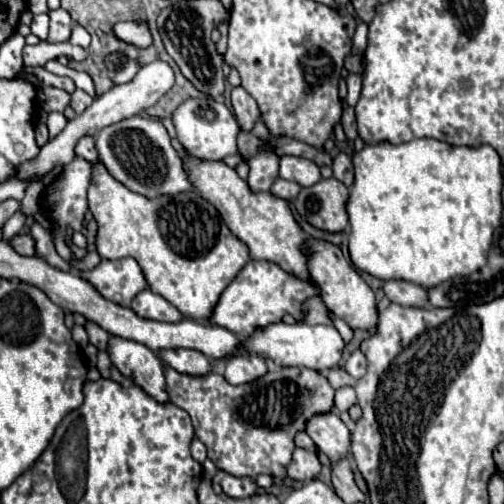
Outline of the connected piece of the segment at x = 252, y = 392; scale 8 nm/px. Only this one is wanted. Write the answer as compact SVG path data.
M165 367L165 379L171 403L177 403L191 415L195 435L207 447L207 455L217 469L253 481L259 473L283 479L295 449L295 435L305 431L313 415L329 413L335 407L335 391L325 375L305 367L267 371L267 375L245 385L229 385L223 375L213 371L193 377L171 367Z

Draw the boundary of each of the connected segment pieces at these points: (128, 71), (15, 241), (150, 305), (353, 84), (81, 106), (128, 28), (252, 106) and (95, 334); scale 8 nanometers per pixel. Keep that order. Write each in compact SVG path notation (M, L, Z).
M137 59L130 60L126 67L115 75L113 79L114 84L120 85L131 81L131 79L134 78L140 68L141 66Z
M25 233L25 235L15 235L13 239L11 239L11 247L19 253L19 255L23 255L23 257L31 257L31 255L35 255L35 241Z
M143 289L141 293L137 293L131 301L131 309L145 319L153 319L153 321L169 321L175 323L177 319L183 319L183 315L177 311L177 307L173 307L167 299L163 299L161 295Z
M349 73L347 77L347 103L353 107L361 95L361 75Z
M77 89L73 95L71 95L71 101L69 101L69 105L73 107L73 111L79 115L81 111L85 111L85 107L89 107L89 103L93 103L93 97L91 95L87 95L85 91L81 91L81 89Z
M117 23L117 27L113 27L115 35L127 43L133 43L141 49L151 45L151 33L147 29L145 23Z
M239 85L239 87L233 87L231 91L231 101L233 101L233 109L235 109L235 115L237 115L237 121L241 127L245 127L245 131L251 131L253 123L259 119L259 107L255 103L255 99Z
M87 321L85 323L85 331L89 335L89 341L99 349L99 351L105 351L107 347L107 339L109 339L109 333L105 329L101 329L97 323L93 321Z

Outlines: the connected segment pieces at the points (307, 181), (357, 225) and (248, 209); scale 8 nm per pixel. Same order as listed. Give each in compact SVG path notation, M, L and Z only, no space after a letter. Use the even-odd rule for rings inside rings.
M281 157L281 167L279 167L279 177L287 181L295 181L303 187L311 187L321 179L319 167L303 157Z
M423 137L401 145L365 145L353 155L353 165L355 183L351 185L347 199L347 215L351 223L349 257L359 271L381 281L401 279L431 289L447 279L471 275L487 263L493 231L497 223L501 223L503 211L503 169L493 147L451 147Z
M173 139L173 147L181 153L195 189L205 199L209 199L209 203L217 207L231 233L249 247L251 259L275 263L283 271L315 285L307 269L307 251L305 251L307 235L297 225L297 221L291 215L291 209L283 199L275 199L271 193L251 193L249 185L235 173L235 169L231 169L225 163L221 165L221 161L219 165L205 165L207 161L199 161L195 157L183 155L183 147L181 143L177 143L177 139Z

